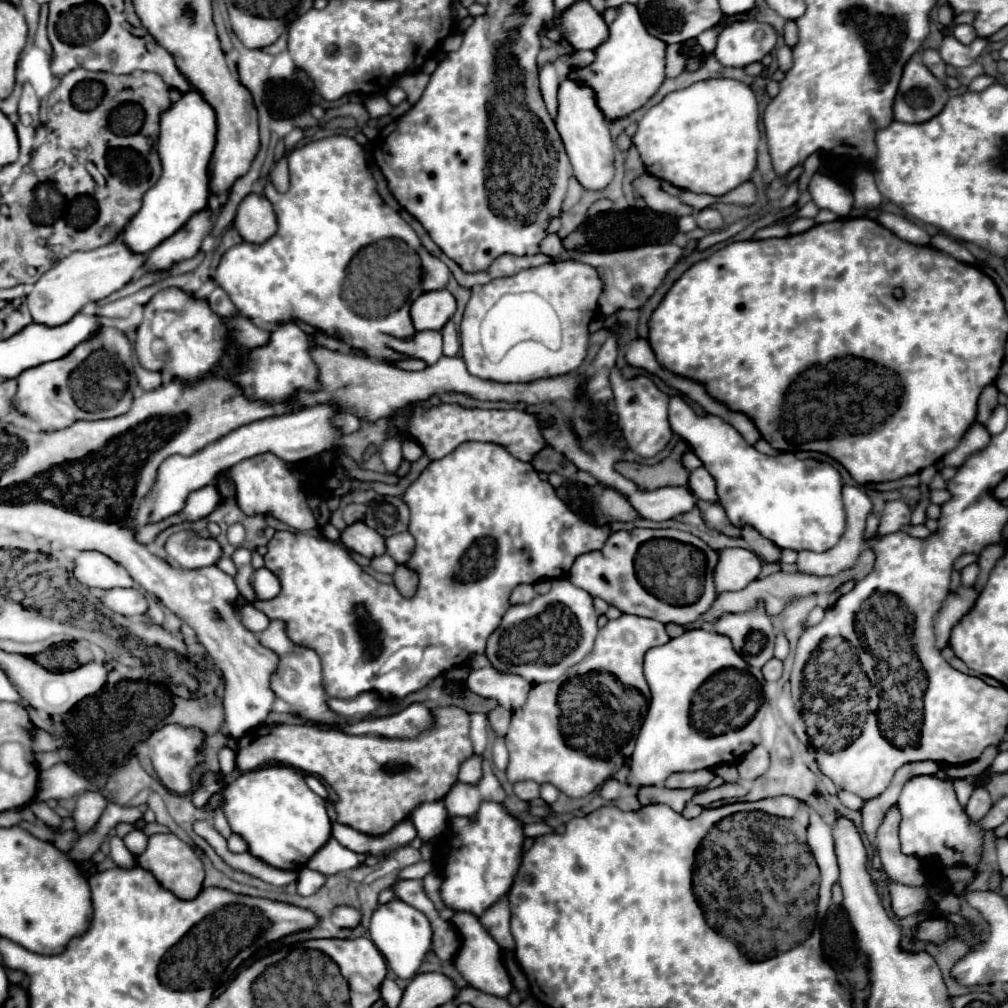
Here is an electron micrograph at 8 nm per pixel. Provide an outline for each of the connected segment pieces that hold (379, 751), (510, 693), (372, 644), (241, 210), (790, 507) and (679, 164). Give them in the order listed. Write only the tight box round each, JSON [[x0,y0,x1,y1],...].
[[236,706,474,836],[466,666,532,710],[254,442,610,698],[234,194,276,244],[668,396,846,552],[632,78,760,196]]

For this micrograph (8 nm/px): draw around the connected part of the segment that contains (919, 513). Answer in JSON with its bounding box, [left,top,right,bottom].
[911,485,929,525]

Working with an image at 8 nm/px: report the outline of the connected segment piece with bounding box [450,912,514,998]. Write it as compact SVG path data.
M456 912L450 920L458 932L462 934L462 946L460 946L460 952L454 960L456 968L460 970L460 974L470 982L470 986L474 986L476 990L482 990L486 994L494 994L494 996L502 996L506 998L510 994L510 990L514 988L512 982L510 982L510 976L504 968L504 962L502 962L502 950L500 946L492 940L492 936L482 928L482 924L478 922L478 918L474 914L468 914L468 912Z

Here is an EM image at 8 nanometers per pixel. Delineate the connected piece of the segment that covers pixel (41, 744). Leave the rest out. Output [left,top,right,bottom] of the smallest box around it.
[34,730,58,752]

